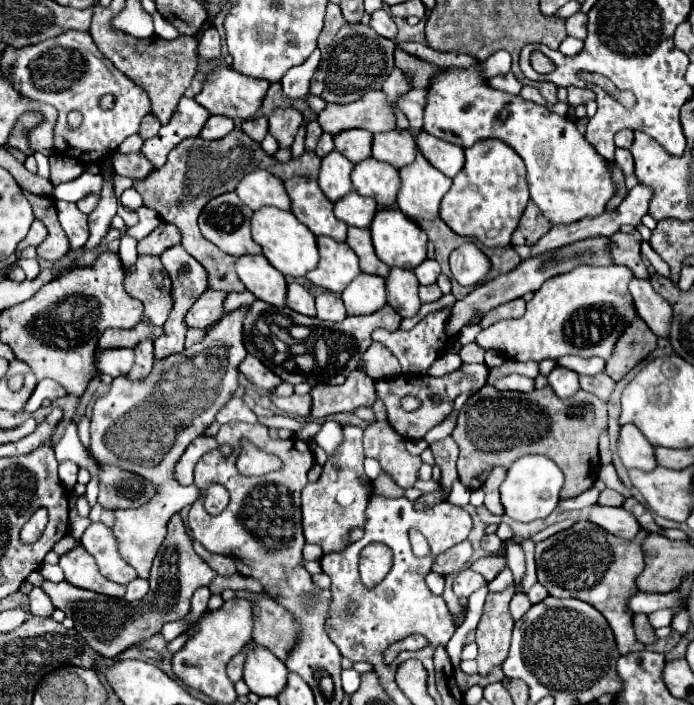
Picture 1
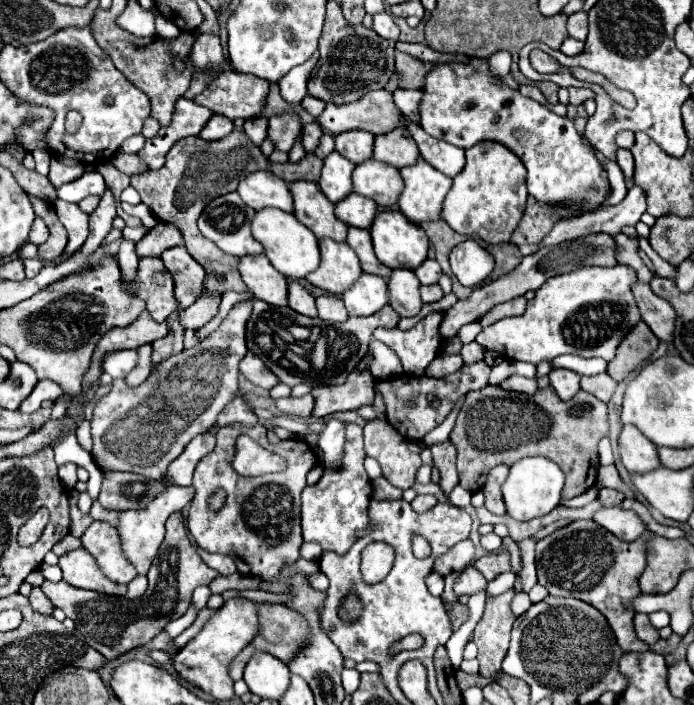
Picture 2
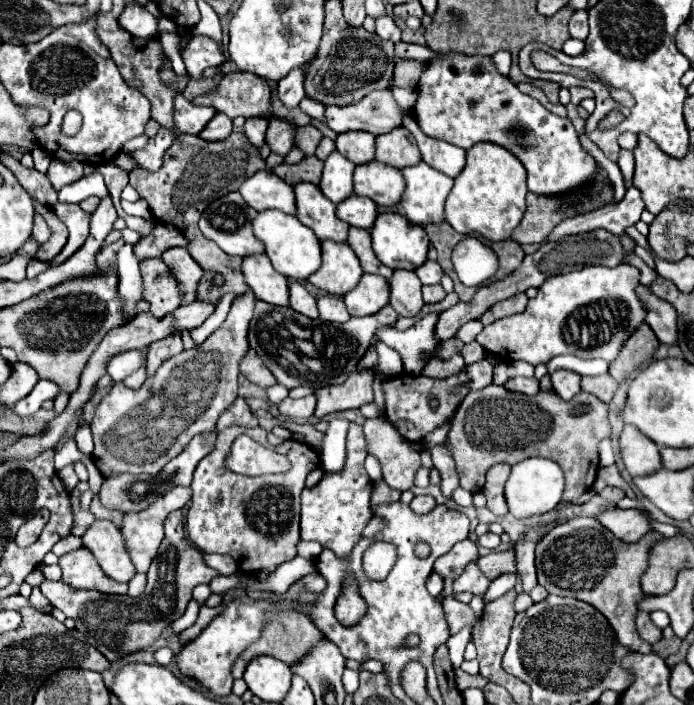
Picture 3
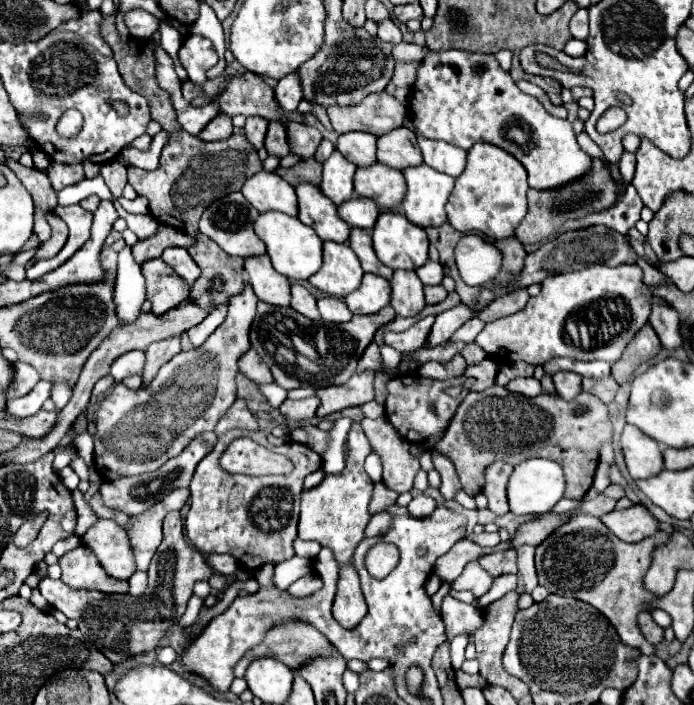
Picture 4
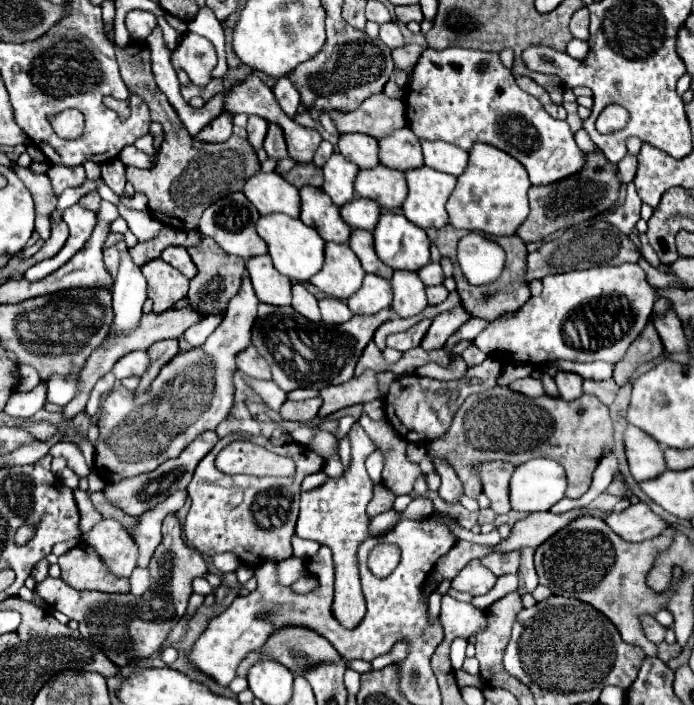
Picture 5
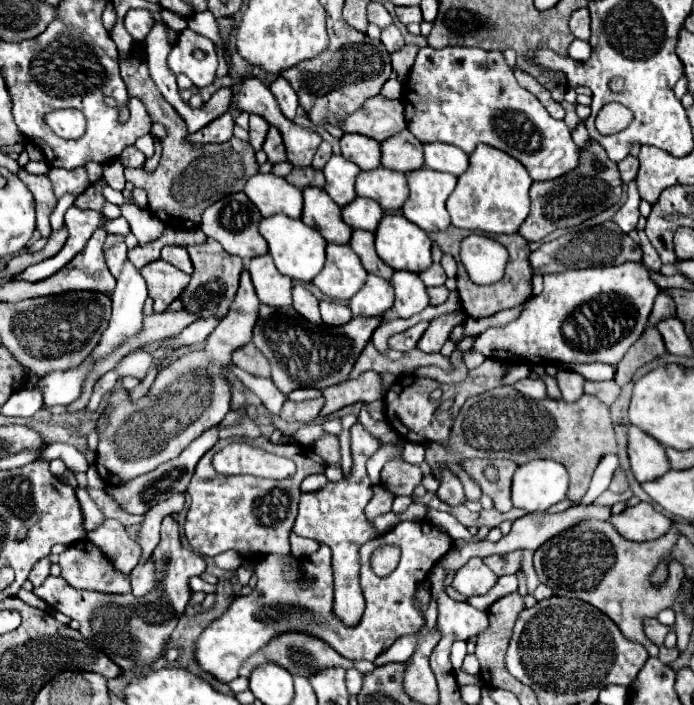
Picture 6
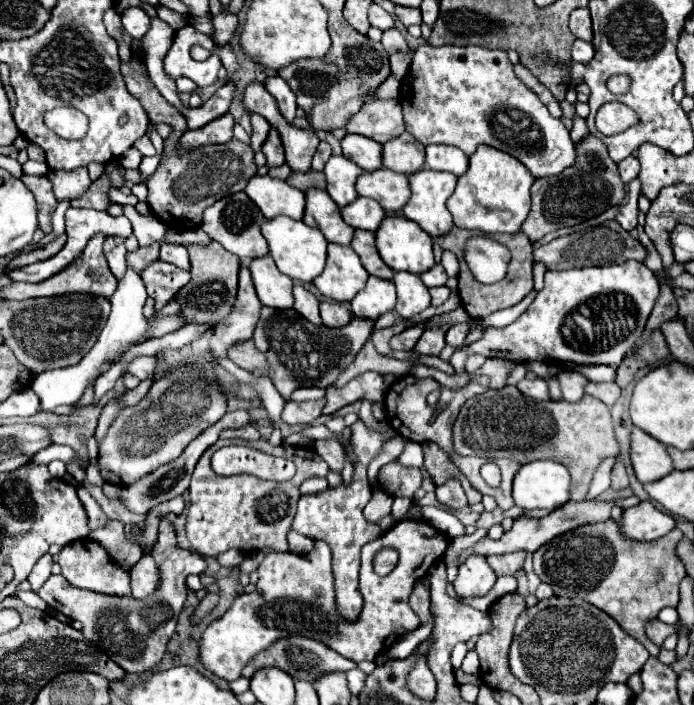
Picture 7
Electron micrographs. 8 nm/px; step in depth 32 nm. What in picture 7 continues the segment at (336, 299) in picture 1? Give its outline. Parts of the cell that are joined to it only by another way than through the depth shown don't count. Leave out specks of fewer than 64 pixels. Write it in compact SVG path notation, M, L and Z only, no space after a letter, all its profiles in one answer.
M322 302L320 316L322 316L322 324L328 328L342 328L342 326L348 326L352 320L350 310L346 310L338 302Z

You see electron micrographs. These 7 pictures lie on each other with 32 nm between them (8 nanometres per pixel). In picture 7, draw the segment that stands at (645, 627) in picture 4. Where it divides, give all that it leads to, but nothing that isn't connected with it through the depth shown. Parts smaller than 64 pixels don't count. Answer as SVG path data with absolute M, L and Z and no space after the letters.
M650 620L648 626L646 626L646 634L648 634L648 638L650 638L656 646L662 646L662 642L664 642L670 634L676 634L676 626L664 624L664 622L660 622L660 620Z

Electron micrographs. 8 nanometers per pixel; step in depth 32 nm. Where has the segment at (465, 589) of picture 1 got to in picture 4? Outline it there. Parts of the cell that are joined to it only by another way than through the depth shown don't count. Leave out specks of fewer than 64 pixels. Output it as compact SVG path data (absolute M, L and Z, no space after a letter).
M474 560L474 562L466 564L462 574L452 582L452 588L454 590L470 590L478 598L490 590L492 582L494 582L494 578L488 576L488 572L478 564L478 560Z

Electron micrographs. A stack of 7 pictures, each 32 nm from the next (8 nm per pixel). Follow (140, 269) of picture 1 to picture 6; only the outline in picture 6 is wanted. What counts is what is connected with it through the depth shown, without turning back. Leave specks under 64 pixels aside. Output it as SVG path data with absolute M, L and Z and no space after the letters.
M154 260L142 268L142 276L148 284L148 296L154 300L154 312L162 312L190 282L186 272L180 272L176 266L164 260Z

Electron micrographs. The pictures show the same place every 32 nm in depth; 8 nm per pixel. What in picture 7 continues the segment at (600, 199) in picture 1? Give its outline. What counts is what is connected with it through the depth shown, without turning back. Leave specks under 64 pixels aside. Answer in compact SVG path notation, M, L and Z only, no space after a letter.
M424 44L414 50L412 66L400 86L400 104L404 112L406 132L410 132L424 146L450 144L472 156L480 144L502 150L520 160L534 178L552 176L574 164L574 142L568 128L554 118L540 98L514 74L514 66L504 50L490 50L482 46L430 46Z

